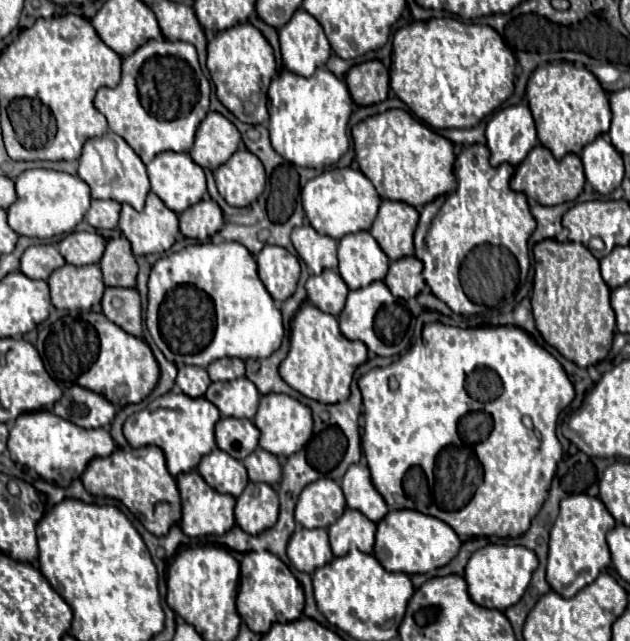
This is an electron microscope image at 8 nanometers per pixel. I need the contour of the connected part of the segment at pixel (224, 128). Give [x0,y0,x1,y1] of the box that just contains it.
[189,111,241,171]

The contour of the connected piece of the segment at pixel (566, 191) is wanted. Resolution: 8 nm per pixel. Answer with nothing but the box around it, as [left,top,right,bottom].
[511,145,585,205]

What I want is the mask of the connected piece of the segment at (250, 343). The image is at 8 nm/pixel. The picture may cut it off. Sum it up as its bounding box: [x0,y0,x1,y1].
[145,241,283,367]

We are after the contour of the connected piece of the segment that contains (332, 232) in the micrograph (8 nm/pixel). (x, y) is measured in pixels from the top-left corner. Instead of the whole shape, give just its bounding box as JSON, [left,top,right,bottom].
[301,169,381,239]

